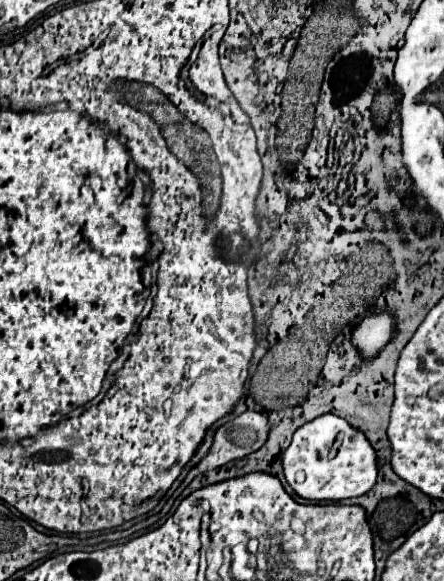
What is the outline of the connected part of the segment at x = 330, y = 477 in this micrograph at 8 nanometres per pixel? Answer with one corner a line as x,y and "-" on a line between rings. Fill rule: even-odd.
335,414
319,416
319,420
301,426
293,434
291,446
283,452
281,464
285,480
295,490
295,494
315,502
339,502
345,498
357,498
369,492
377,480
373,448
369,448
369,442
365,442
361,432
349,428
349,424

